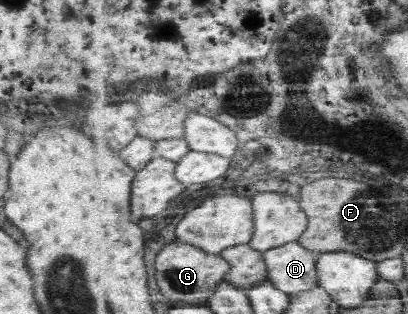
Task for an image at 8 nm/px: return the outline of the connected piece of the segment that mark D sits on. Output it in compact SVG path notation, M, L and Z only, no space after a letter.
M299 241L264 252L269 281L292 295L316 289L321 282L317 263L322 254L310 251Z

